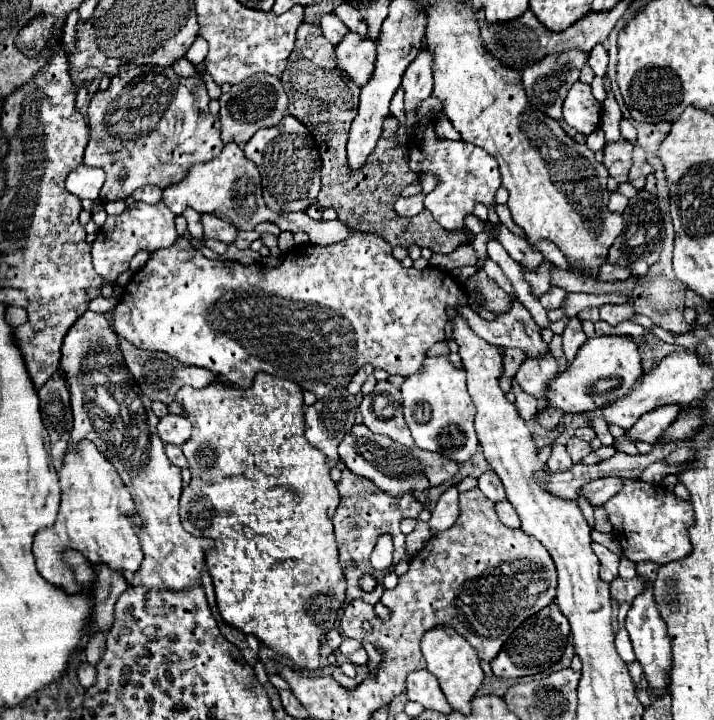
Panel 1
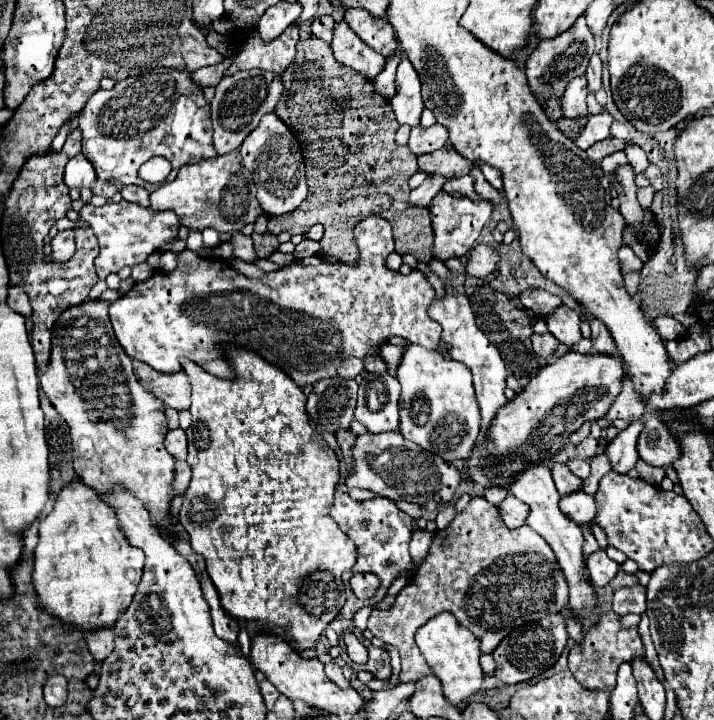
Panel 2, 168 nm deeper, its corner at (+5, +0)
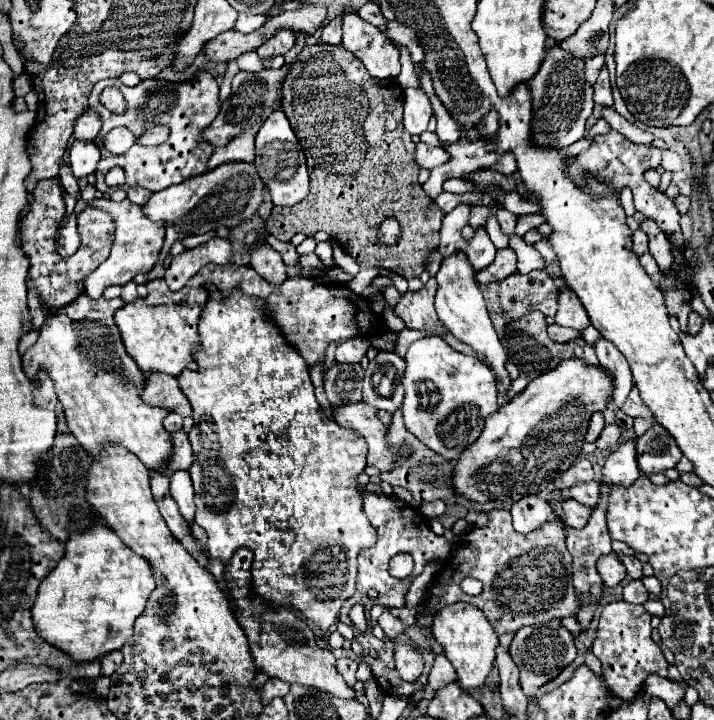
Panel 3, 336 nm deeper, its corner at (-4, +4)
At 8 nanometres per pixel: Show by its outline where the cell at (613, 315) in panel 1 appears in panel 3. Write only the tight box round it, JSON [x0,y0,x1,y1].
[596,338,634,408]

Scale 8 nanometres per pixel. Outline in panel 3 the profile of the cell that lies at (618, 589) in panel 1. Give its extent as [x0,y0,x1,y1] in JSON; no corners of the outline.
[618,554,642,580]

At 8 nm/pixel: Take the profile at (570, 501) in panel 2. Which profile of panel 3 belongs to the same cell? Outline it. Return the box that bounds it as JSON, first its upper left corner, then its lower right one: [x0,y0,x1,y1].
[562,500,590,528]

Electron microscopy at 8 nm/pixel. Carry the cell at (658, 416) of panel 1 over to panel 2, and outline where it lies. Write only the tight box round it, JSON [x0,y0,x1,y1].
[607,420,643,474]

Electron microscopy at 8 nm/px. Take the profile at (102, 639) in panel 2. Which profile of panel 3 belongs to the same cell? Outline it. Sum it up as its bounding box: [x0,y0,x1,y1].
[100,650,122,676]

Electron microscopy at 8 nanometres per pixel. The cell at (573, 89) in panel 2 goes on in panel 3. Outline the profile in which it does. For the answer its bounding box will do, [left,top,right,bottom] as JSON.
[586,54,604,84]

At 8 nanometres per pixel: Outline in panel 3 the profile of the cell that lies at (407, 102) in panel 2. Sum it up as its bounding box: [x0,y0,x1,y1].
[404,88,432,134]

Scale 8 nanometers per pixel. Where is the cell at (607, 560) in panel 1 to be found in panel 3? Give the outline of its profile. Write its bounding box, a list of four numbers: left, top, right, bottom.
[598,554,626,586]

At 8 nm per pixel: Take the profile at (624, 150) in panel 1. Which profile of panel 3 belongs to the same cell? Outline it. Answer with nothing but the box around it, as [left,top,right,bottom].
[642,220,674,276]

